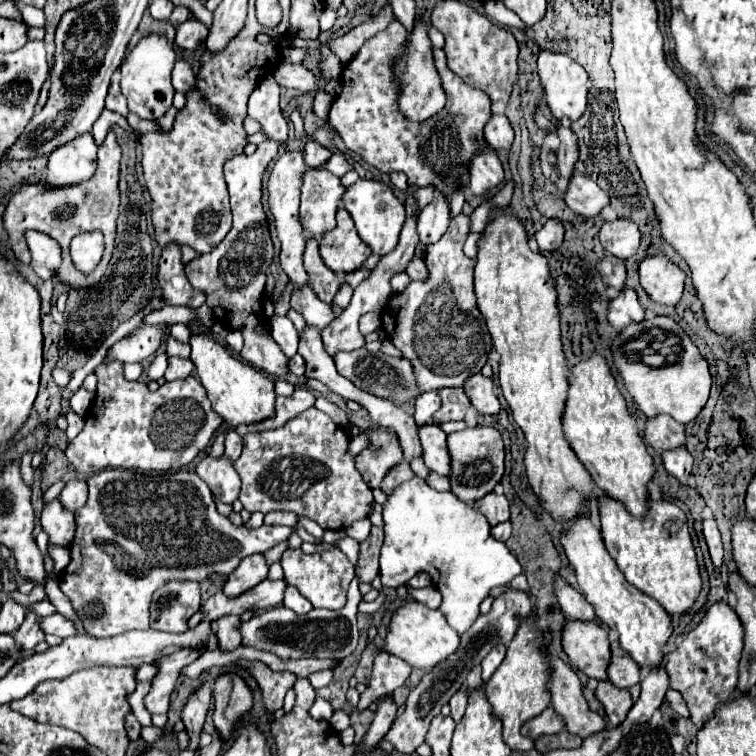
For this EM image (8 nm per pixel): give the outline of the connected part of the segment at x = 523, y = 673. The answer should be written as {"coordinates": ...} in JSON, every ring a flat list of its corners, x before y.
{"coordinates":[[532,608,526,624,518,628,518,632,514,634,514,640,508,644,504,662,498,666,498,670,486,684,488,702,492,704,494,714,502,720,504,742,512,750,532,750,534,748,534,742,520,734,520,726,526,720,538,716,550,704,550,690,548,690,548,680,552,674,550,652,548,652,550,634,544,628,540,628,536,620,538,620,538,612,536,608]]}

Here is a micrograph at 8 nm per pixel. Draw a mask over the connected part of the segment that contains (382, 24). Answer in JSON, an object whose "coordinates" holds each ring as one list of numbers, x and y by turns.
{"coordinates":[[384,8,380,10,380,14,376,18,372,18,370,22,364,22,360,26,356,26,354,30,350,30,348,34,344,34,342,38,334,40,330,44,330,48,336,52,336,56,342,60,342,62,348,62,350,58,356,56,358,48,366,42,366,38,378,34,380,30,384,30,390,22,394,20,394,14,390,8]]}

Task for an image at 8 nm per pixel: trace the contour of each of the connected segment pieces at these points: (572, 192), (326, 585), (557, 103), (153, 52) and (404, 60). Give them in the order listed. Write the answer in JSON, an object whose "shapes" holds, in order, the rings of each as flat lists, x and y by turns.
{"shapes":[[[574,172,574,176,568,182,568,188,564,192,564,202,568,208,580,216,592,218,602,212,604,206,608,206,608,194,590,178,580,176]],[[288,548,282,554,280,564,284,568,284,578,290,584,294,584,300,590,300,594,312,602,314,608,338,610,346,604,346,590,348,590,350,580,354,578,354,566,338,548,322,550,316,554,304,554,302,550]],[[540,50,538,72,540,72,540,78,542,78,542,86,544,86,544,102,550,108,552,116,556,120,562,120,562,118,568,118,572,122,578,120,586,110,586,94,588,94,588,74,586,74,586,70,578,62,568,58,566,54]],[[144,36,128,54,124,64,120,66,122,72,122,94,128,100,128,110,136,112,140,118,144,120,156,120,160,116,166,114,166,110,172,106,172,98,174,98,174,88,170,82,170,72,174,68,174,60,176,60,176,52,170,40,166,40,166,36]],[[418,18,414,30,408,34,406,54,400,58,400,62,396,66,398,80,402,84,400,86,398,106,400,106,400,112,406,118,410,118,412,122,428,120,430,116,438,114,444,108,444,102,446,102,446,96,444,96,444,90,442,90,442,84,440,84,440,78,438,78,438,72,436,72,434,62,432,62,432,44,428,40,426,30,428,30,426,24]]]}

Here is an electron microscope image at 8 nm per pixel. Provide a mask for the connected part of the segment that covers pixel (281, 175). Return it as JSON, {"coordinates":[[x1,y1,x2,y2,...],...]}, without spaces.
{"coordinates":[[300,150,294,152,284,152,270,174,268,180,268,192,270,192,270,210,276,222,276,230,278,230,278,238,282,242,282,252,280,252,280,262,282,262,282,270,288,274,288,278,294,282,296,288,306,286,308,284,308,276,306,270,302,266,302,254,304,254,304,236,302,236,302,226,298,220,298,204,300,204,300,186,302,186,302,176,306,172,306,164,304,164,304,156]]}

